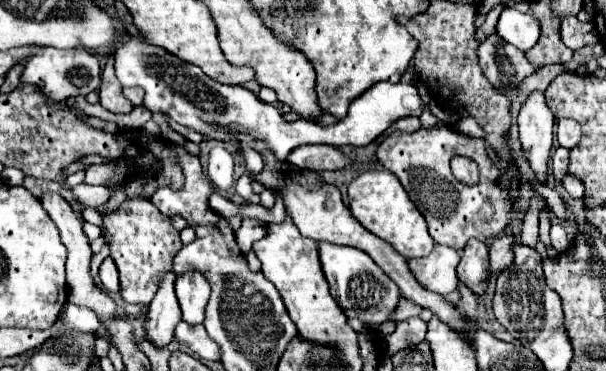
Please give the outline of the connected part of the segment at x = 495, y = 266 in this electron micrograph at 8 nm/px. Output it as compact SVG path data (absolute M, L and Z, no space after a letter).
M505 234L497 236L489 248L489 272L503 272L513 264L513 250L511 244L515 242L515 236Z

